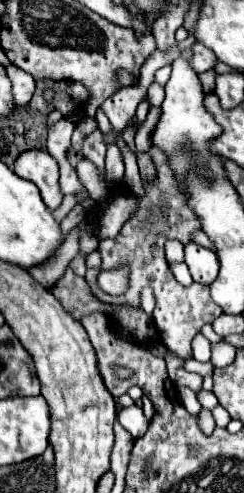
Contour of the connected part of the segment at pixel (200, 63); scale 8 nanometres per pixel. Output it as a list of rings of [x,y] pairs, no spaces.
[[[199,42],[193,44],[193,56],[191,56],[189,64],[193,64],[193,70],[197,74],[201,74],[205,70],[211,70],[213,64],[215,64],[215,60],[217,60],[215,54],[211,50],[207,50],[203,44],[199,44]]]

